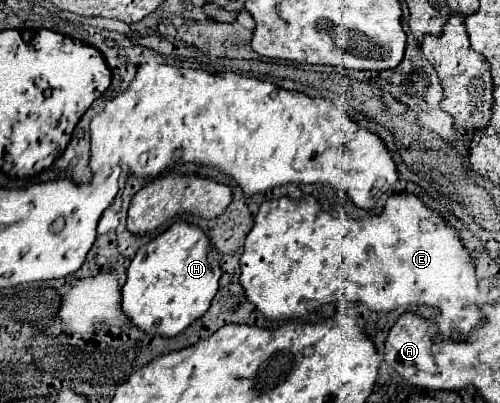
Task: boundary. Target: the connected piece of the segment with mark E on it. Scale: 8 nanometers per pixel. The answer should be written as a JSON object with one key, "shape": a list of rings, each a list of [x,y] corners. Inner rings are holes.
{"shape":[[[408,194],[390,196],[380,216],[366,219],[348,215],[334,218],[308,196],[300,202],[294,202],[288,196],[264,202],[254,218],[250,234],[246,236],[240,268],[240,284],[246,298],[268,320],[302,318],[336,300],[360,302],[372,312],[390,312],[402,306],[432,308],[438,314],[448,316],[452,330],[460,332],[462,336],[470,334],[470,330],[482,318],[482,312],[476,306],[478,280],[472,258],[468,256],[454,228],[450,228],[436,212],[426,208],[422,200]]]}

